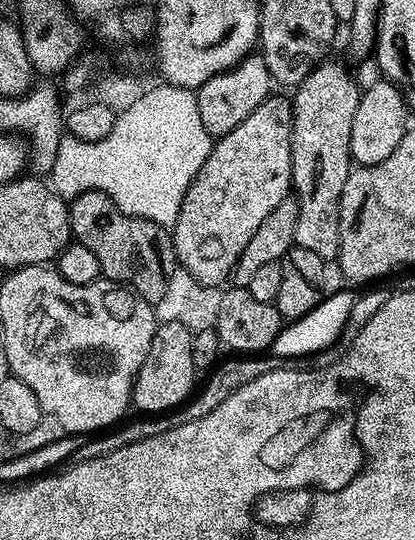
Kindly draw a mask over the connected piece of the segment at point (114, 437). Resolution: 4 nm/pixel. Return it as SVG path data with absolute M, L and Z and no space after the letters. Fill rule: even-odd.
M368 291L364 296L361 297L360 295L359 297L356 297L353 301L353 308L350 310L349 319L346 321L339 339L337 339L335 343L330 344L329 347L314 352L312 355L284 358L273 353L244 353L239 357L228 357L232 359L226 360L227 358L225 358L223 361L217 362L214 370L207 378L205 378L209 379L205 381L204 388L202 388L202 383L199 390L197 390L183 405L167 413L157 414L155 417L140 417L140 420L138 420L137 423L125 422L123 425L117 426L115 429L101 434L99 437L89 438L92 439L89 443L84 443L77 449L76 456L74 456L75 462L81 463L82 461L90 461L94 457L109 455L114 449L122 449L126 445L130 445L139 439L154 437L158 433L162 433L166 429L174 429L186 421L194 421L198 417L206 417L206 413L212 412L213 409L218 409L218 405L222 405L222 401L226 401L226 397L230 397L230 393L242 389L242 385L250 385L250 381L262 377L262 373L270 373L271 371L277 371L278 369L321 371L330 365L334 365L348 352L348 350L350 350L354 337L364 328L366 321L370 321L370 317L374 317L374 313L378 313L378 309L382 309L385 298L385 292L382 293L380 291Z

